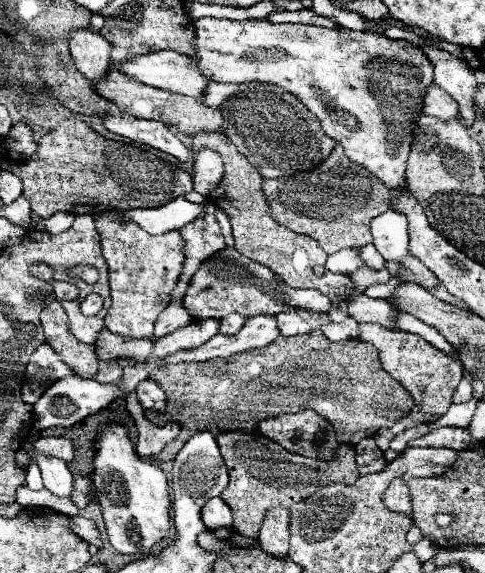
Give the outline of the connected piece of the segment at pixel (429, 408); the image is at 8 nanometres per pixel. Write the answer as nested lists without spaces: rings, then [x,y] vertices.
[[[359,324],[359,338],[365,342],[371,342],[381,356],[383,368],[397,380],[401,386],[413,396],[413,410],[409,416],[401,420],[399,426],[387,428],[383,432],[401,432],[403,428],[417,426],[421,422],[433,422],[439,416],[447,412],[451,406],[451,394],[455,390],[455,384],[459,384],[459,378],[463,376],[463,364],[459,360],[459,354],[445,354],[435,346],[429,346],[421,336],[409,334],[409,332],[395,332],[389,328],[383,328],[379,324]]]

